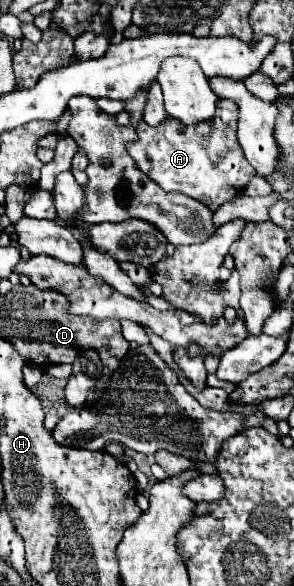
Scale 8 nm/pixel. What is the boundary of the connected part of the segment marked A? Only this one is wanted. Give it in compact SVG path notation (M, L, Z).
M219 99L211 127L197 127L197 143L195 125L181 125L181 121L173 121L171 117L157 127L141 121L135 131L137 141L127 149L137 167L165 191L189 195L205 203L213 212L221 203L241 193L255 175L253 167L241 153L241 145L237 145L237 105L233 101Z

